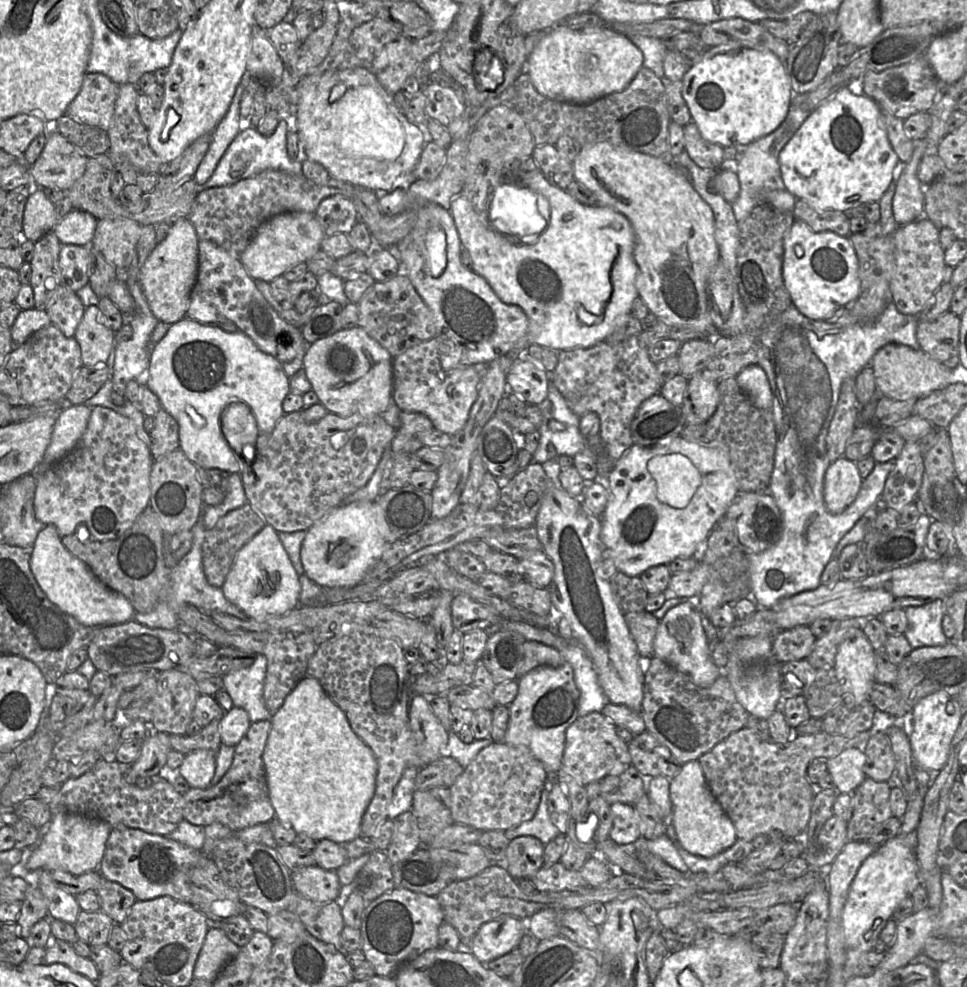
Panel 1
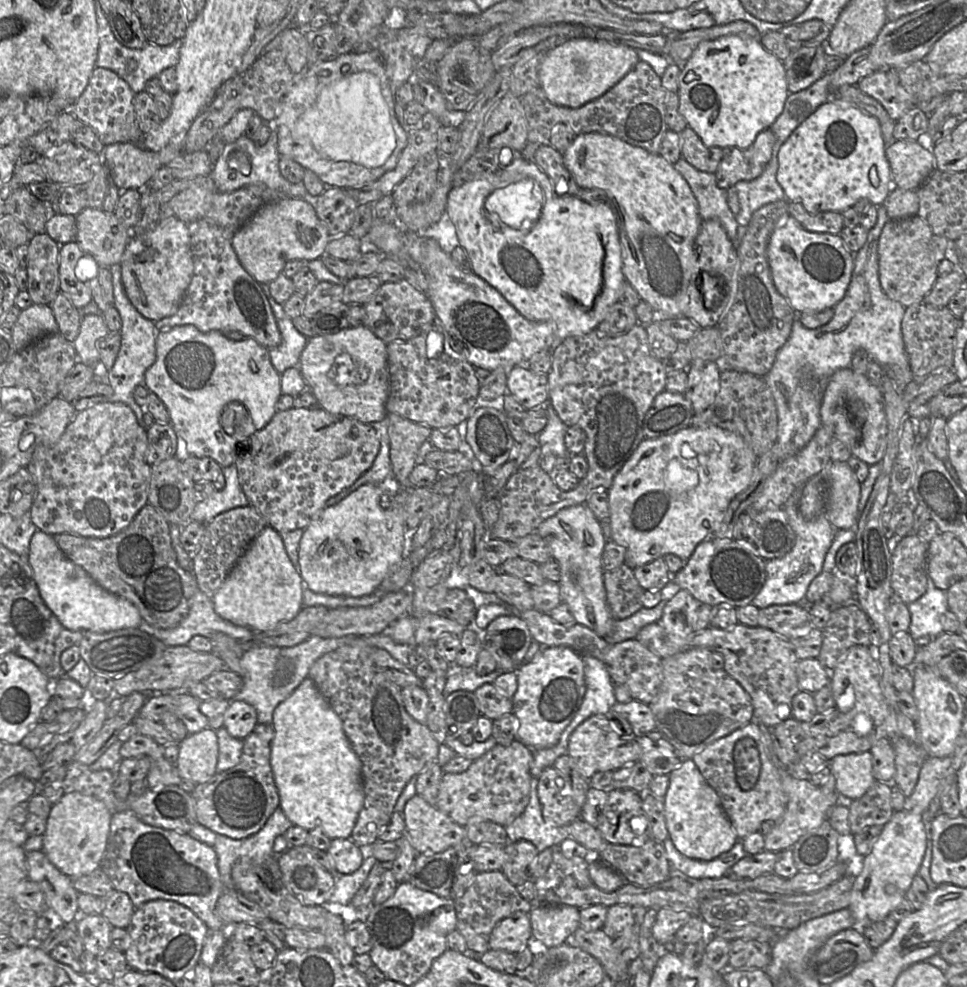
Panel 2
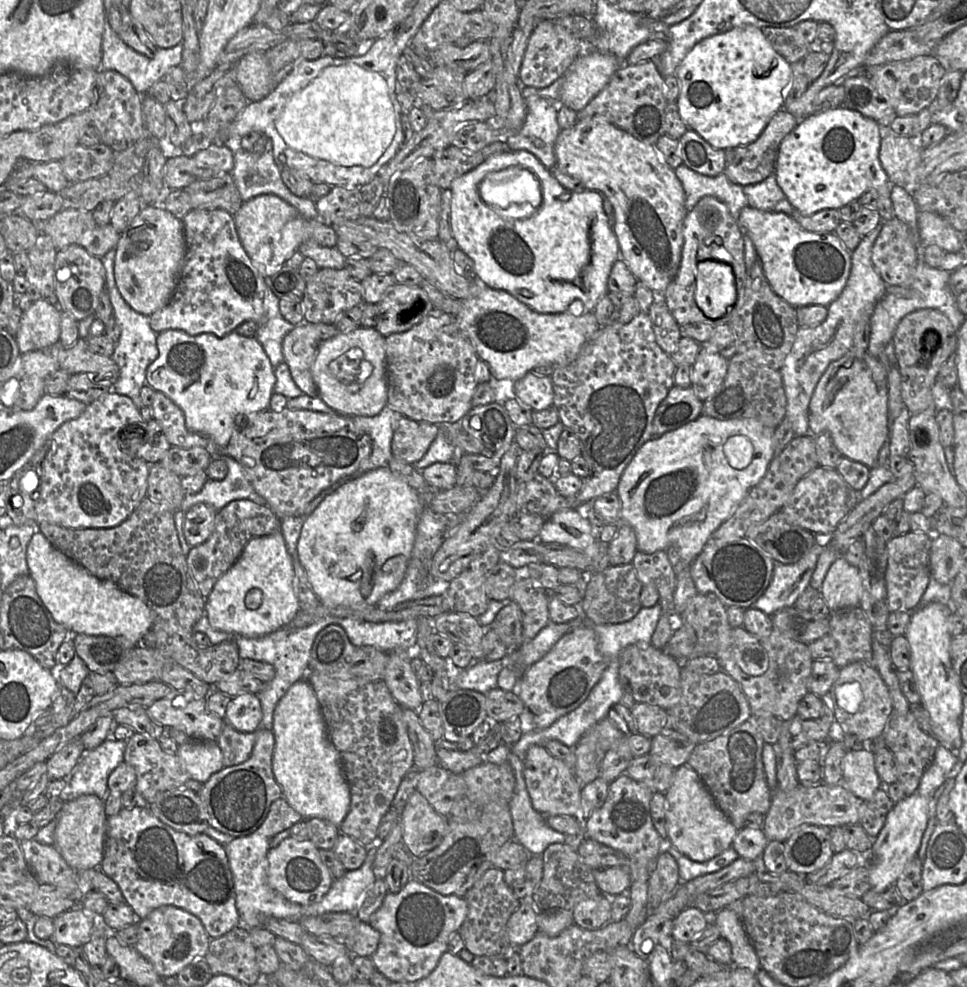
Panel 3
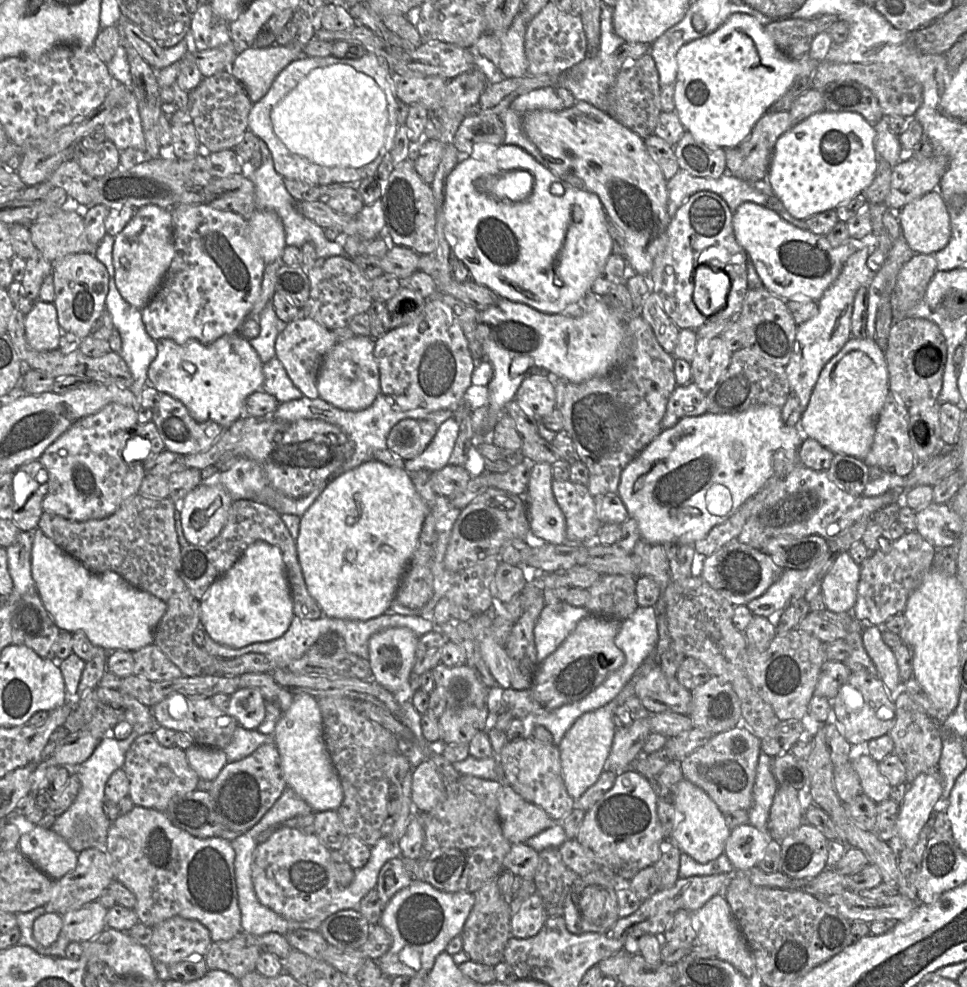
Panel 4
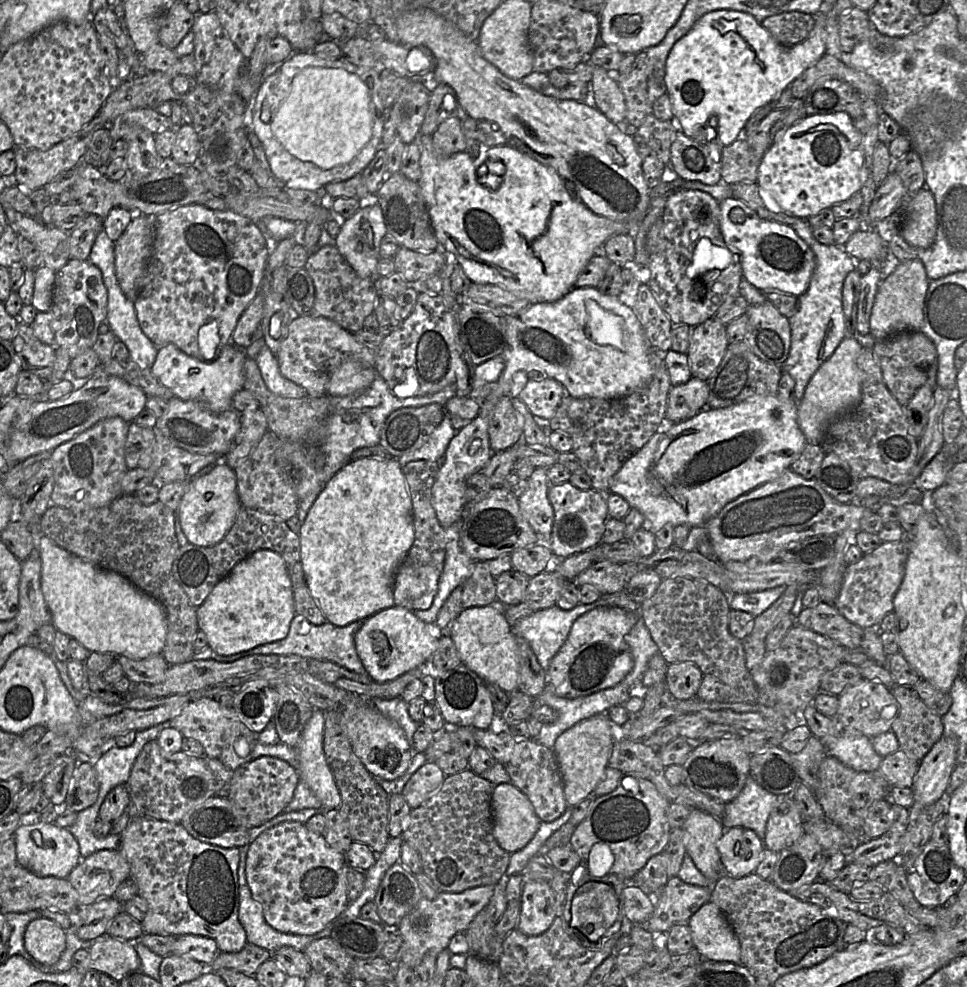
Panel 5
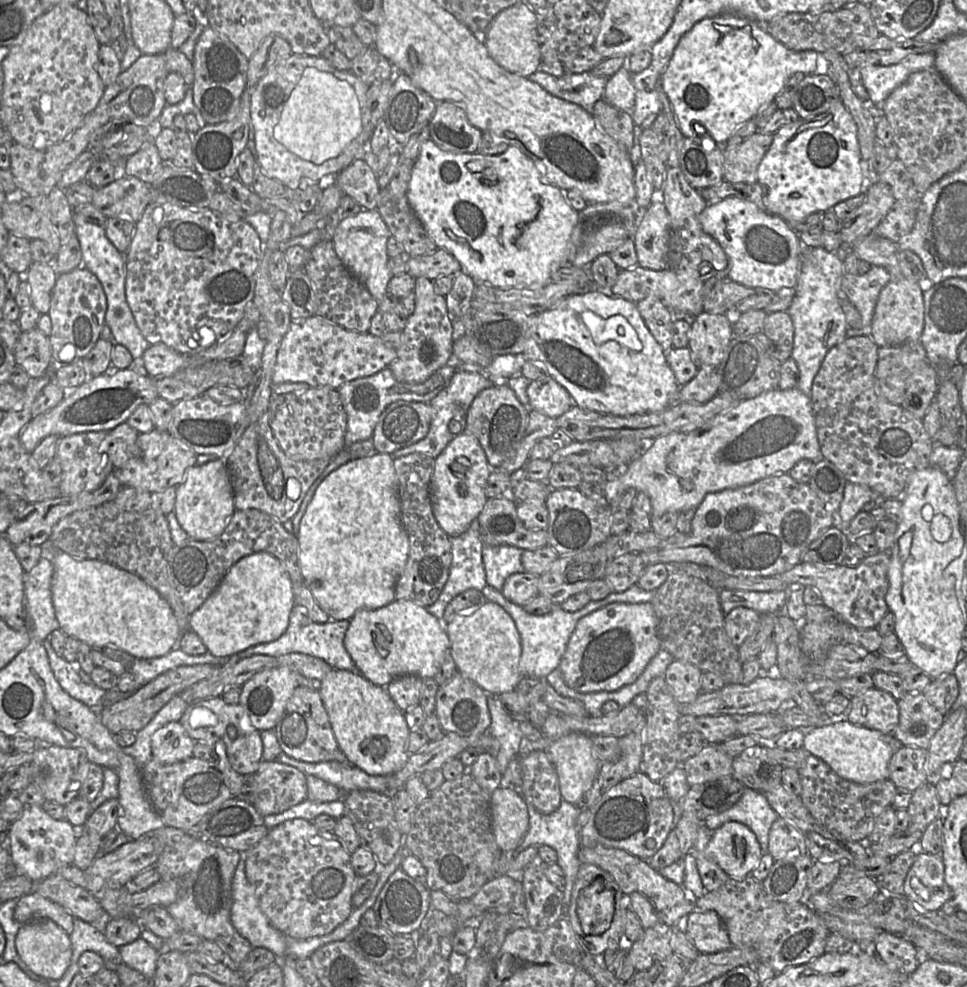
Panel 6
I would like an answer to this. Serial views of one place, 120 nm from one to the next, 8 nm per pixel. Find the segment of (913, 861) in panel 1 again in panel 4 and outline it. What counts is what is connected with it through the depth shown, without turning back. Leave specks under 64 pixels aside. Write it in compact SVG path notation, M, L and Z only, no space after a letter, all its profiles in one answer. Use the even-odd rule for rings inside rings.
M938 767L937 772L922 773L909 785L910 787L900 803L900 811L895 825L895 835L888 841L897 856L903 849L915 846L922 828L928 822L936 802L942 795L942 784Z

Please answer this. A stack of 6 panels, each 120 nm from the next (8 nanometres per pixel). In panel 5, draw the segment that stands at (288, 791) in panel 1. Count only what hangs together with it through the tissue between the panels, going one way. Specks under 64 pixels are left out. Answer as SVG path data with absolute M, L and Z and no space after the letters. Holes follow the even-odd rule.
M314 709L312 716L307 722L301 738L295 747L295 751L298 759L296 769L299 772L300 779L306 782L314 795L321 801L323 809L328 811L332 809L339 809L342 799L325 757L323 744L324 726L324 711Z

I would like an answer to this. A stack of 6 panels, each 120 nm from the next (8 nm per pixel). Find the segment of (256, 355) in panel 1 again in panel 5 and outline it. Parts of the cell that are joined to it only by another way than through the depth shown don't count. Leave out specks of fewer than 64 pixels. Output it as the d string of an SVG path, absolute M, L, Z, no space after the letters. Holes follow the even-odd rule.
M231 342L223 346L216 358L211 361L190 356L170 343L158 347L150 371L175 397L198 401L214 412L223 412L232 408L233 395L243 389L246 359L244 349Z

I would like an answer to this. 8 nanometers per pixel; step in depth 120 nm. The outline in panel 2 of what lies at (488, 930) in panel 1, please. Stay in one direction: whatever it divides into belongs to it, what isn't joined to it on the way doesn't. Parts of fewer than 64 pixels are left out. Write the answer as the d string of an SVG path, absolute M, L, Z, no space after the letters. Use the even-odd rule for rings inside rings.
M518 911L494 927L489 939L489 949L517 954L529 943L533 943L529 914Z

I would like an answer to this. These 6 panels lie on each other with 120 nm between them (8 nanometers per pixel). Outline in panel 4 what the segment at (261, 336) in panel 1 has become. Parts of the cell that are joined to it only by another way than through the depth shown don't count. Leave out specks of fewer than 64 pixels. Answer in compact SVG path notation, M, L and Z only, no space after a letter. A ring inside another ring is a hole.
M206 203L176 205L169 210L172 213L175 255L162 286L141 309L142 320L147 333L155 341L167 338L178 344L192 340L209 344L223 335L238 331L249 317L261 293L266 263L252 244L250 225L242 215L213 208Z

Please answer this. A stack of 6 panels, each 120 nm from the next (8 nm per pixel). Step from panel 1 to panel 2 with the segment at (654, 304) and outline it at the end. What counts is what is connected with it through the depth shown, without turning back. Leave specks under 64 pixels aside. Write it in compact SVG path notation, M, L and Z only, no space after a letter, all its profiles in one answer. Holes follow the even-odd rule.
M596 132L577 135L563 153L563 163L580 188L603 190L613 202L621 243L622 271L641 300L652 307L657 317L683 317L685 294L694 267L695 239L704 221L685 178L660 154Z

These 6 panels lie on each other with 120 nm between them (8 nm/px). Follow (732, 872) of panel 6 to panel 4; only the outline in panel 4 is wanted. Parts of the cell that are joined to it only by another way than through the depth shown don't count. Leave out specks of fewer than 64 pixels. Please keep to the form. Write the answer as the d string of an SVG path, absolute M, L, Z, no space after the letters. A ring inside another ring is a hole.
M743 824L731 830L725 842L724 853L729 858L736 871L745 871L757 865L764 855L768 843L772 838L768 831L760 831L755 826Z

